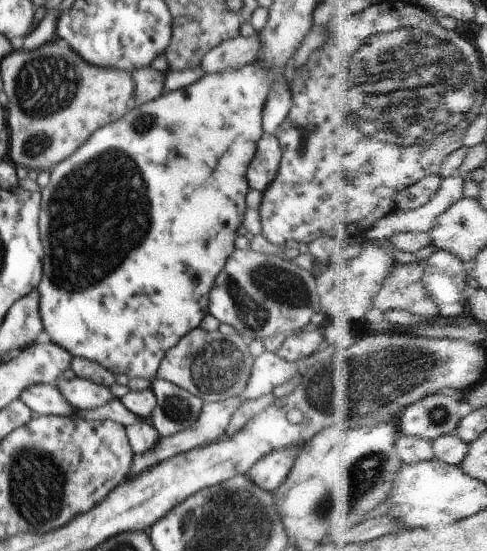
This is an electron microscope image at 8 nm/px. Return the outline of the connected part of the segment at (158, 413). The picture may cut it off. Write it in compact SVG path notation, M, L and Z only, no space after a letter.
M158 378L151 382L157 404L148 420L160 437L174 435L196 423L203 408L202 399L172 382Z

